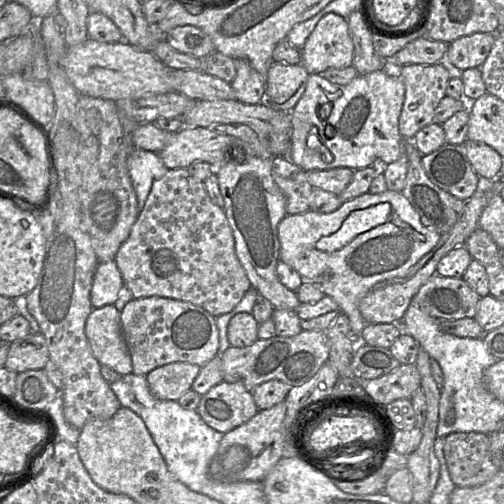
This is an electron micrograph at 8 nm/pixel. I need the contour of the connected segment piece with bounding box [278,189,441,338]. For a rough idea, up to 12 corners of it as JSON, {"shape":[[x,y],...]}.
{"shape":[[402,192],[287,214],[279,260],[360,338],[376,283],[438,244]]}

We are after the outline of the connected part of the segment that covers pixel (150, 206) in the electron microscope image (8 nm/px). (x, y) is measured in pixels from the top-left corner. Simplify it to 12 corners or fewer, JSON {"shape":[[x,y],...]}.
{"shape":[[154,181],[114,260],[134,298],[213,317],[252,287],[224,209]]}

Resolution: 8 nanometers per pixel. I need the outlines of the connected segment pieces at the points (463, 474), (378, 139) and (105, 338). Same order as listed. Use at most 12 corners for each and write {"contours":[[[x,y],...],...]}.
{"contours":[[[449,434],[444,457],[456,487],[499,471],[490,436]],[[309,75],[289,160],[304,171],[403,154],[400,77]],[[92,309],[85,335],[100,366],[132,373],[120,312]]]}

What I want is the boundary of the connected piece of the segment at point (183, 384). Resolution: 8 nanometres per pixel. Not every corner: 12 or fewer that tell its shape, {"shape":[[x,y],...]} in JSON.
{"shape":[[174,362],[149,372],[159,400],[177,401],[192,389],[201,367]]}

